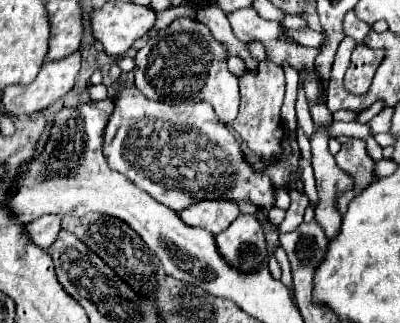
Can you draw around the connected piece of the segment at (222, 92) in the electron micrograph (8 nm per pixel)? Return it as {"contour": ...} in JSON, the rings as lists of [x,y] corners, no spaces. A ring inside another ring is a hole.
{"contour":[[[175,19],[169,29],[155,35],[157,43],[147,43],[135,57],[135,87],[153,101],[163,103],[211,103],[221,123],[231,123],[239,111],[239,87],[227,69],[227,53],[213,39],[211,31],[195,19]],[[181,79],[183,85],[163,85]]]}

